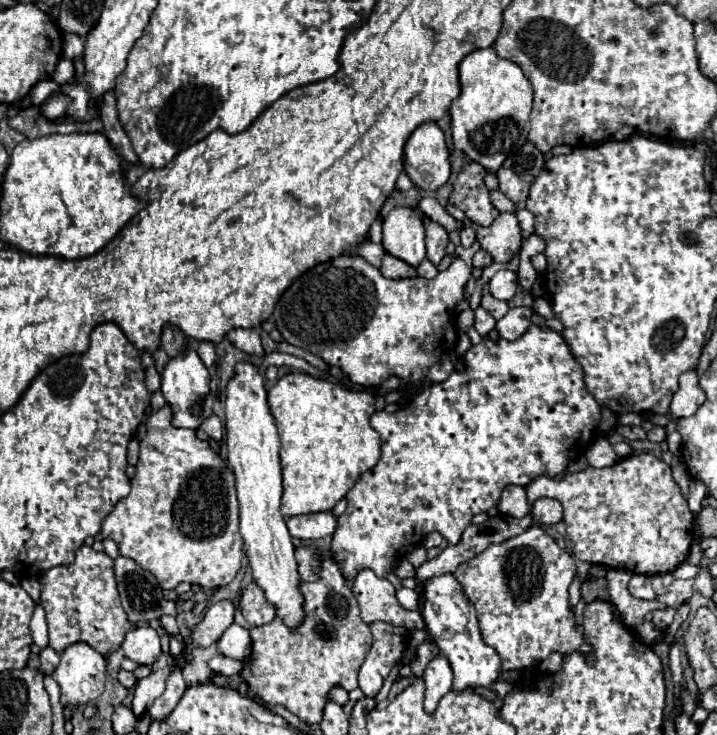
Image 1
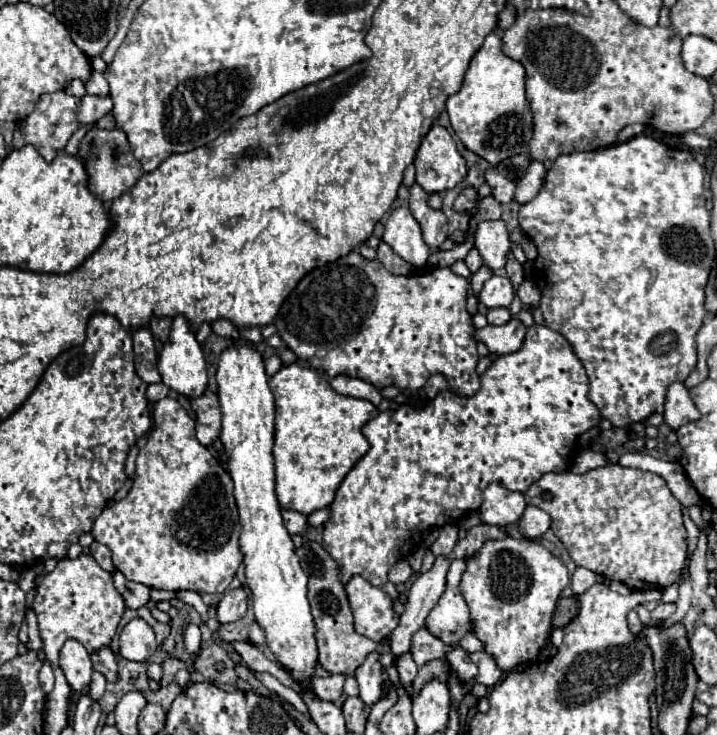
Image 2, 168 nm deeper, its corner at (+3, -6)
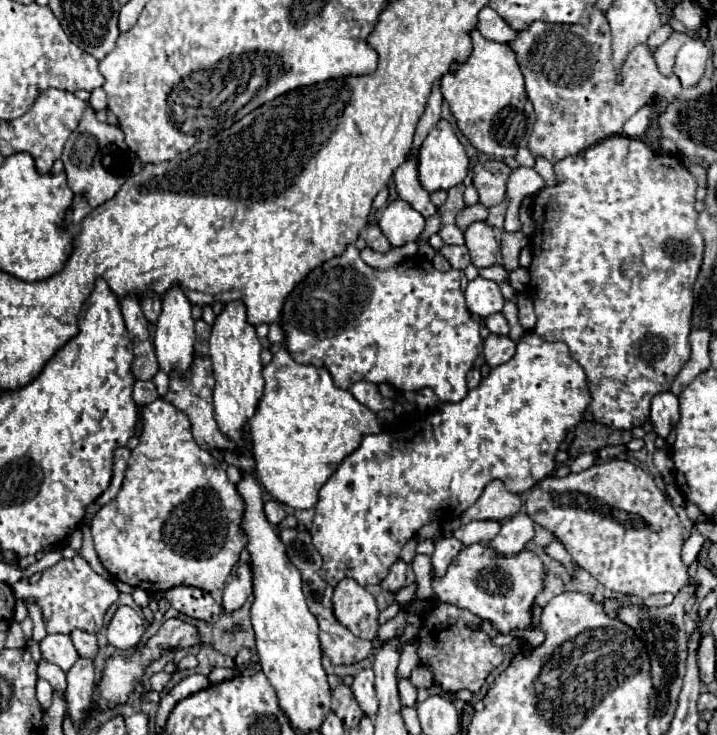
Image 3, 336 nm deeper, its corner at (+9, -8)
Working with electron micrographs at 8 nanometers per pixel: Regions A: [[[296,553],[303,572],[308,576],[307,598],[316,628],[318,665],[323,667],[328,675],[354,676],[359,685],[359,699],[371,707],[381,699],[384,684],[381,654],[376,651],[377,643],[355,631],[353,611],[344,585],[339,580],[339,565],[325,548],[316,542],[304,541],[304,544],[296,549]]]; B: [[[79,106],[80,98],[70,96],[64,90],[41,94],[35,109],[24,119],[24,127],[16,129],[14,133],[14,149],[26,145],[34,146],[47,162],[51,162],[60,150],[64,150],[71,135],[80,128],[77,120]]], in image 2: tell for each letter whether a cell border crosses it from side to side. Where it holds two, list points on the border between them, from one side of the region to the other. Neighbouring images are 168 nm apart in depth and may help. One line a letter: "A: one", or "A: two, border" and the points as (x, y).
A: two, border (375, 651), (371, 651), (363, 659), (354, 670), (354, 675)
B: one

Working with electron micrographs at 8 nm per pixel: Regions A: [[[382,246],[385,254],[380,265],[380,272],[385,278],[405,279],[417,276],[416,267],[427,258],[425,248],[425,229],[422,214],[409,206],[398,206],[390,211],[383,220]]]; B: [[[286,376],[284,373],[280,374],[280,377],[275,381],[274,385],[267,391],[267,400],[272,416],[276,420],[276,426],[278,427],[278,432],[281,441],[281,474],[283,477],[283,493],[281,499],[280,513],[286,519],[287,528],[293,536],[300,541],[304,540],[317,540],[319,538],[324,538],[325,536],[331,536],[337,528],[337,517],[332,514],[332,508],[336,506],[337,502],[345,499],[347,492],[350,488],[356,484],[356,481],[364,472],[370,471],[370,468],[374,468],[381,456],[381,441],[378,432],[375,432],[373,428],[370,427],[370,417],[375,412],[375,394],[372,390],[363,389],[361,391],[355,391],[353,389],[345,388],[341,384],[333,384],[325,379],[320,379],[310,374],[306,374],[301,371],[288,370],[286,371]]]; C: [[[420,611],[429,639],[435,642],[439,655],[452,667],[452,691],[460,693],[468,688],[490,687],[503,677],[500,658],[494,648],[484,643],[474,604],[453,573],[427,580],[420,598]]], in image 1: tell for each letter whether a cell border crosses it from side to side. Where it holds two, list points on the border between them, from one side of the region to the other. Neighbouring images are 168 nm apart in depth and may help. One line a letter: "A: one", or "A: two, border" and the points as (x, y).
A: two, border (385, 252), (387, 251), (415, 267)
B: two, border (330, 512), (301, 513), (285, 518)
C: one

